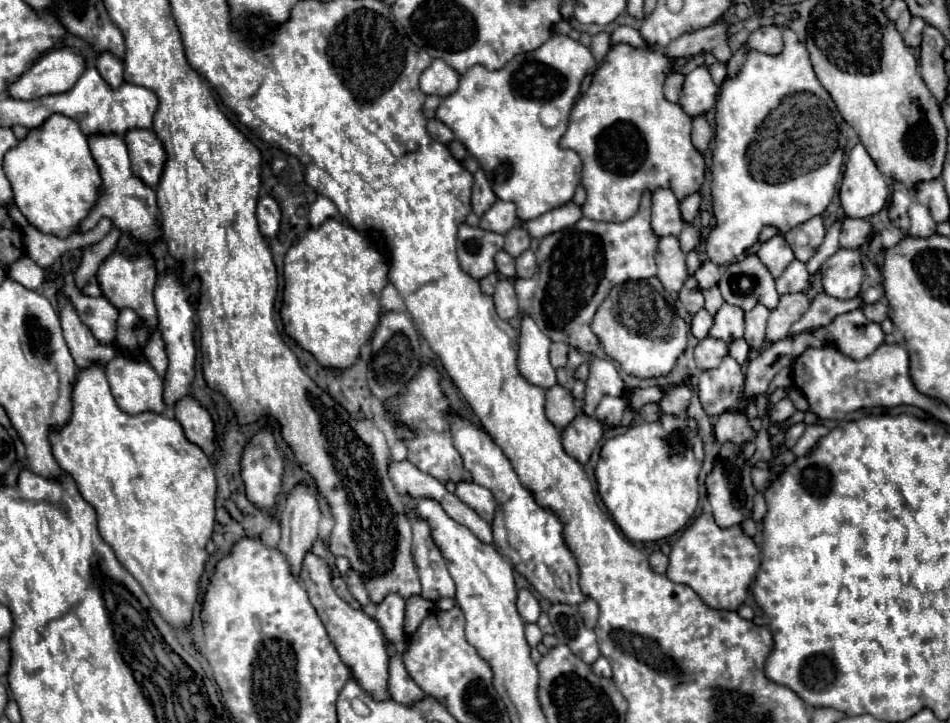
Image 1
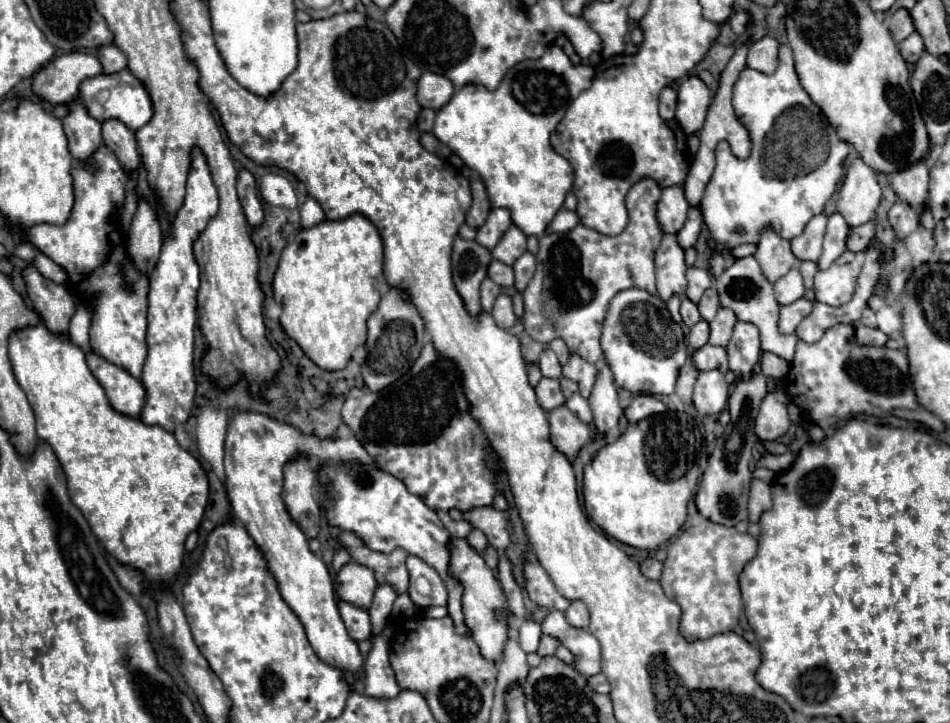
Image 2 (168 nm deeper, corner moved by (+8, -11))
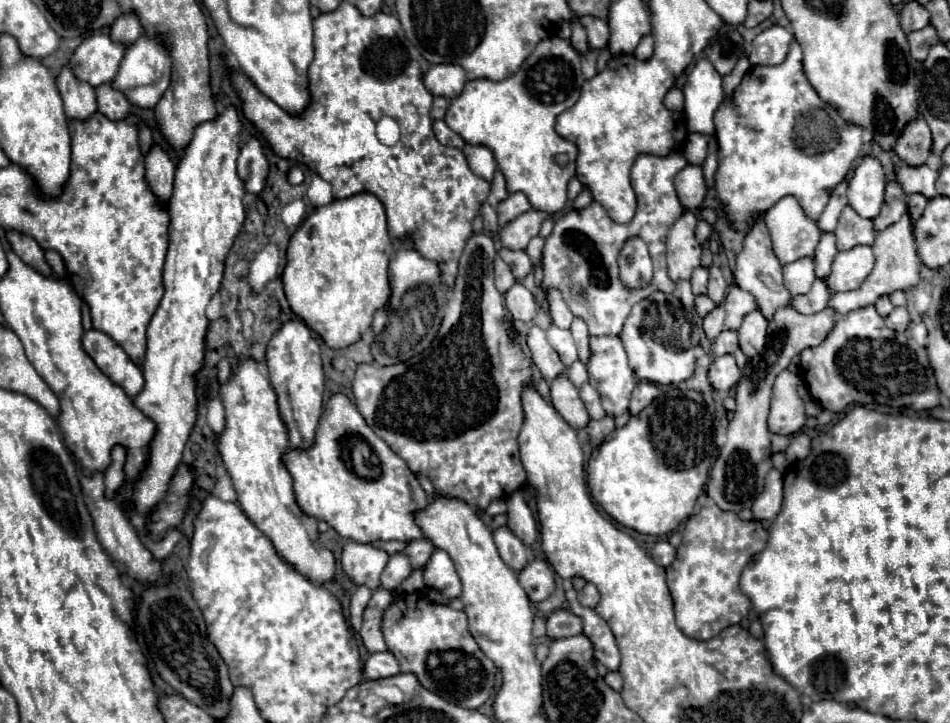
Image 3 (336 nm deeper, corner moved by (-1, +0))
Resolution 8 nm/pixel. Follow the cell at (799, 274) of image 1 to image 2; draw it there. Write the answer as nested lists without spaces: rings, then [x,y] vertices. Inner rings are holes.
[[[791,269],[787,275],[783,275],[777,283],[775,283],[775,297],[781,305],[789,305],[797,299],[801,299],[805,293],[801,275],[797,269]]]

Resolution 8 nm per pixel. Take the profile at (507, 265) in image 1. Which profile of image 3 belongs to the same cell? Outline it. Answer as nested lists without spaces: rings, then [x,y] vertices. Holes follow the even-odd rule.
[[[502,248],[498,254],[512,268],[512,274],[516,276],[516,280],[526,278],[532,272],[532,268],[534,268],[530,256],[524,250],[508,250],[508,248]]]

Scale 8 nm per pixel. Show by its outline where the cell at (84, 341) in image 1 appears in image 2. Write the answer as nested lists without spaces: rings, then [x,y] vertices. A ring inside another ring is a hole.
[[[25,269],[23,277],[29,299],[33,301],[33,307],[41,315],[47,329],[53,335],[69,337],[69,321],[75,313],[75,305],[65,287],[45,279],[37,269]]]

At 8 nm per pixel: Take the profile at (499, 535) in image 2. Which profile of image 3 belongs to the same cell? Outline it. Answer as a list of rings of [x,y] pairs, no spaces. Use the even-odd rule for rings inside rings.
[[[514,492],[508,500],[508,528],[526,544],[532,546],[538,540],[538,522],[532,510],[526,506],[520,492]]]

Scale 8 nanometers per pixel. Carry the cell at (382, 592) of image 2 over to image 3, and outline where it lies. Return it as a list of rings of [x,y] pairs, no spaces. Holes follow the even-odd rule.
[[[396,552],[390,556],[380,582],[386,590],[396,590],[410,574],[412,574],[412,566],[410,566],[408,556],[404,552]]]

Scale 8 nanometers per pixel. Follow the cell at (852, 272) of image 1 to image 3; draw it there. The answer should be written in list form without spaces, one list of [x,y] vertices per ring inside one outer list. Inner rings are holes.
[[[856,246],[846,252],[838,252],[832,264],[832,274],[828,276],[826,284],[834,292],[856,290],[866,276],[874,268],[874,254],[870,246]]]

